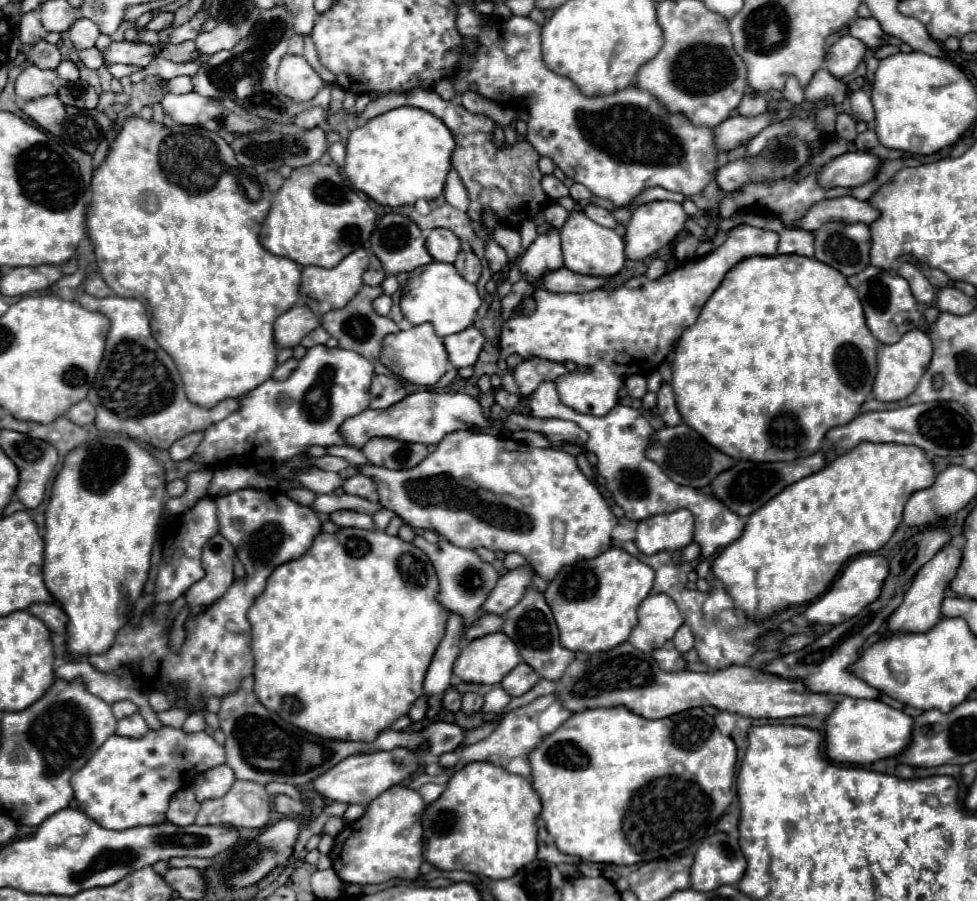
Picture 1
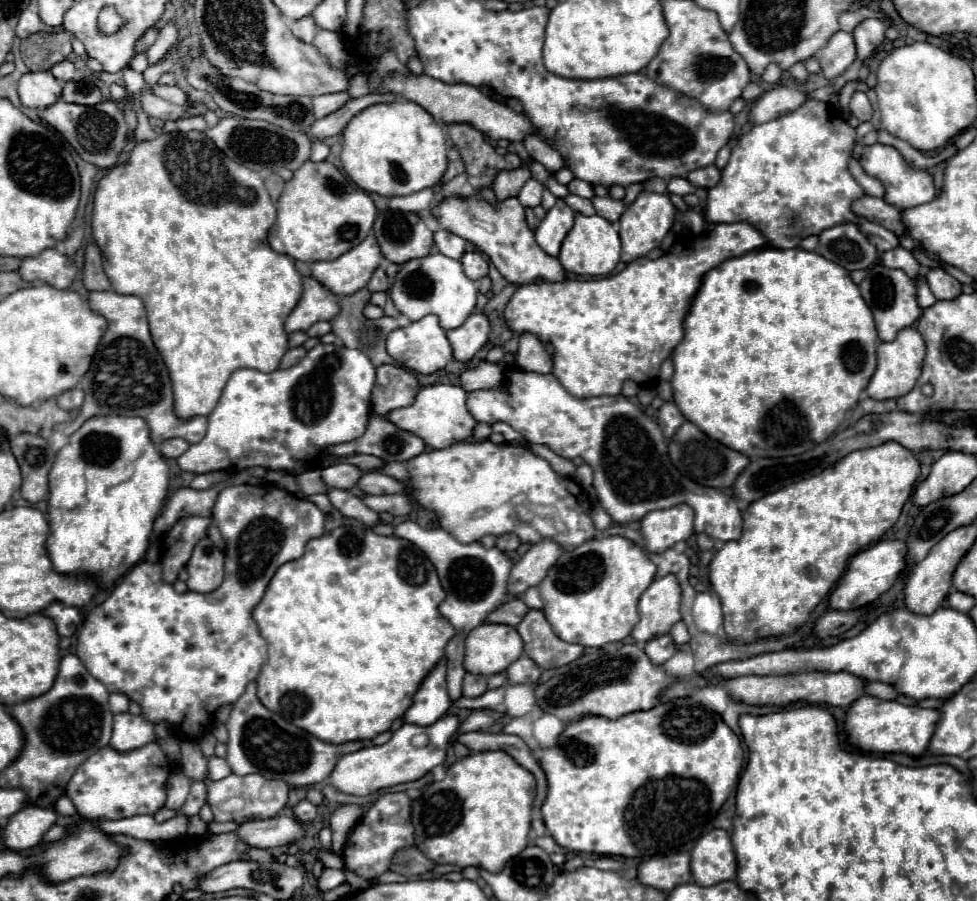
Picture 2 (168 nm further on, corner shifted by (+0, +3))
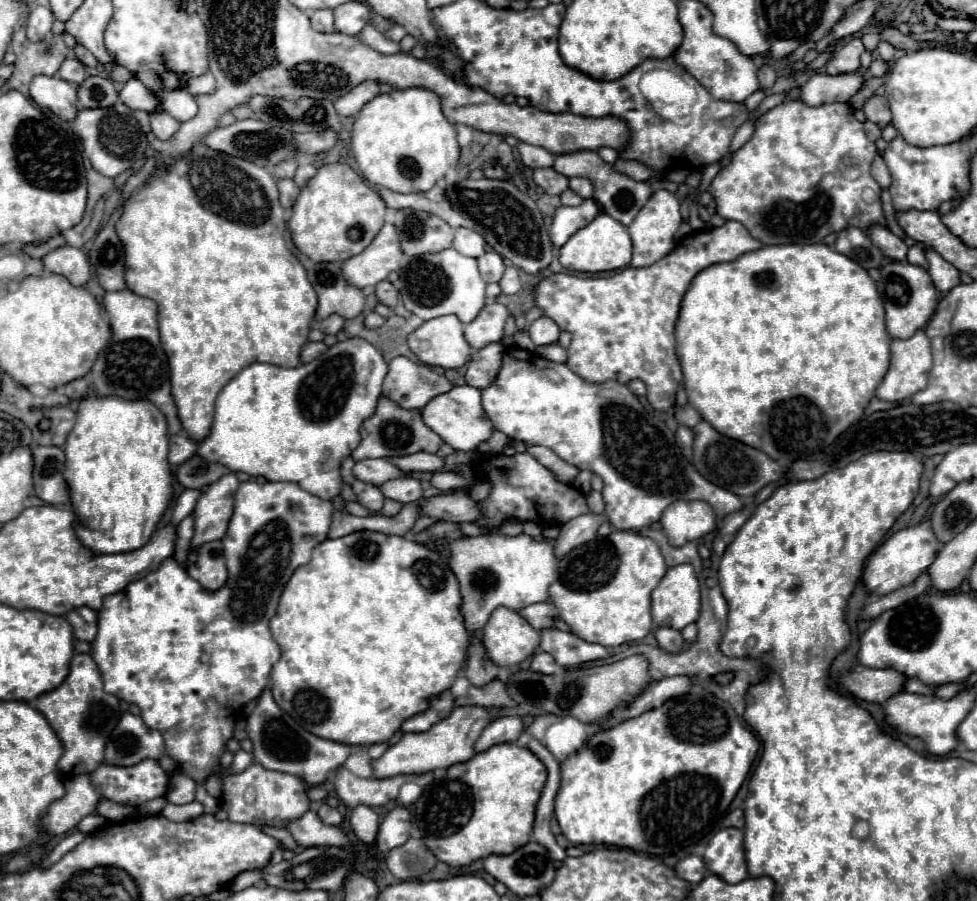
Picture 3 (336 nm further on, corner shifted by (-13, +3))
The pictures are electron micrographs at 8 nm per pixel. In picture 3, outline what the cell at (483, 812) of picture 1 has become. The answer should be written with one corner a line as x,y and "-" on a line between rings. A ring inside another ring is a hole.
498,743
484,753
476,753
470,761
452,765
446,769
442,781
428,785
422,797
414,803
414,823
422,831
424,845
432,855
452,867
470,865
476,859
492,853
512,853
528,843
528,835
534,825
534,811
540,799
540,791
546,783
546,767
530,749
516,743

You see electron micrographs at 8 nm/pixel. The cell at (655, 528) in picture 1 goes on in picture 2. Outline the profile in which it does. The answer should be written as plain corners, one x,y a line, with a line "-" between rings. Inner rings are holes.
675,505
669,509
649,511
641,519
641,533
647,551
663,553
693,535
693,509
689,505

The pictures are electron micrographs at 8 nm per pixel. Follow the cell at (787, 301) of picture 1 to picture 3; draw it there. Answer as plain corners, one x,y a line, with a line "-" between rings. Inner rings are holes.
824,243
764,245
756,251
744,253
742,257
730,263
714,263
702,269
692,279
688,291
682,297
680,313
676,321
676,357
684,373
688,403
702,415
704,421
714,425
718,433
726,437
734,437
750,447
762,449
768,457
776,461
778,459
796,461
798,457
816,453
832,445
838,435
842,435
850,425
854,425
862,417
864,409
868,407
868,401
874,397
876,387
886,375
886,369
890,363
890,335
886,333
884,309
882,309
882,299
878,297
878,291
876,291
876,283
872,281
868,271
862,269
856,261
850,261
850,257
834,251

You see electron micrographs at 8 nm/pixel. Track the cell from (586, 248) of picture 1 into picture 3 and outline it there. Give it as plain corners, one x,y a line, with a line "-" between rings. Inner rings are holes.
600,213
592,223
578,229
560,249
558,259
562,267
570,271
584,271
584,273
598,273
598,271
614,271
624,269
630,265
632,259
632,241
626,231
616,219
606,213

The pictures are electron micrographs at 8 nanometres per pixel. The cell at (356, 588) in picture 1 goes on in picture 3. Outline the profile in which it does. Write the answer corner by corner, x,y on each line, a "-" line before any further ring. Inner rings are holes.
358,531
358,533
350,533
346,537
340,537
340,539
322,541
320,545
314,547
310,563
298,567
294,571
294,575
290,577
290,581
286,583
280,603
278,603
278,611
270,621
272,637
282,649
282,657
272,667
272,673
270,673
274,701
278,703
280,709
290,713
290,717
294,717
294,721
298,721
298,725
302,725
308,733
312,733
316,737
338,741
344,745
386,743
408,717
422,713
430,707
430,697
438,697
440,693
448,691
452,687
456,675
462,671
470,635
464,627
464,617
460,613
460,605
462,605
460,585
458,585
458,579
452,573
448,561
442,559
436,551
432,551
408,537

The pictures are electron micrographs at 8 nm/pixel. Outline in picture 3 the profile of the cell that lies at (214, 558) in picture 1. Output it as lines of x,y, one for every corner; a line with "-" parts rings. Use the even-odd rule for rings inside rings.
220,541
204,543
198,549
198,553
200,555
198,555
196,563
192,563
192,565
186,567
188,575
192,579
196,579
208,591
220,589
226,583
226,579
228,579
224,555
222,555
222,543

